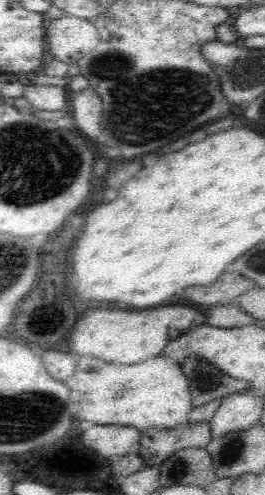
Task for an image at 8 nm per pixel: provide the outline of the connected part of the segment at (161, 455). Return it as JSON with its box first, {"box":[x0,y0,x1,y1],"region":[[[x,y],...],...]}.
{"box":[139,422,211,467],"region":[[[210,422],[186,423],[175,428],[147,428],[139,439],[144,467],[158,466],[183,448],[205,447],[211,441]]]}

